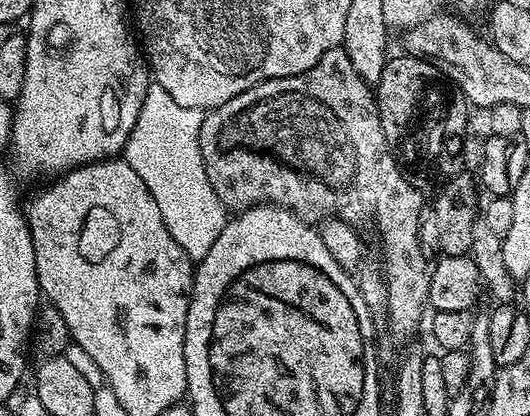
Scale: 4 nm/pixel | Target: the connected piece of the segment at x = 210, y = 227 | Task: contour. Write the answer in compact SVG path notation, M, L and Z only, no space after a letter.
M151 85L147 88L147 96L139 110L137 121L127 138L125 148L125 162L145 181L145 189L157 201L157 209L161 209L161 217L169 229L171 236L181 245L181 249L189 257L202 257L213 249L213 241L219 239L219 234L225 230L229 215L221 200L209 185L209 178L205 173L205 165L202 164L201 149L198 145L198 135L201 129L204 112L197 107L186 107L177 105L165 89L158 85Z

